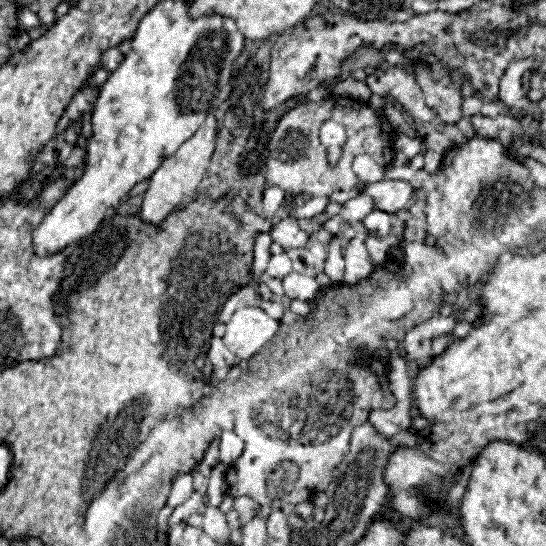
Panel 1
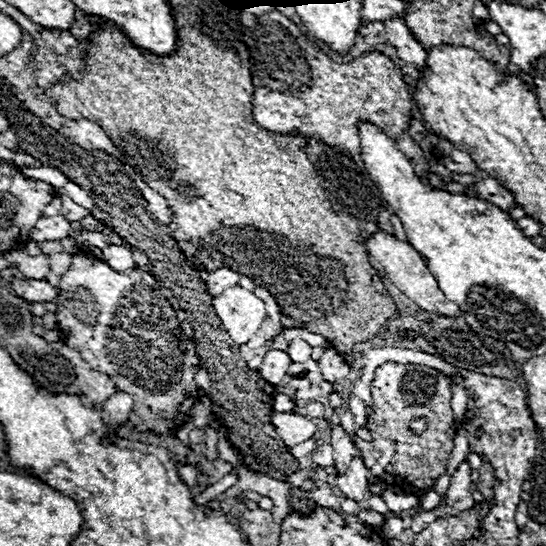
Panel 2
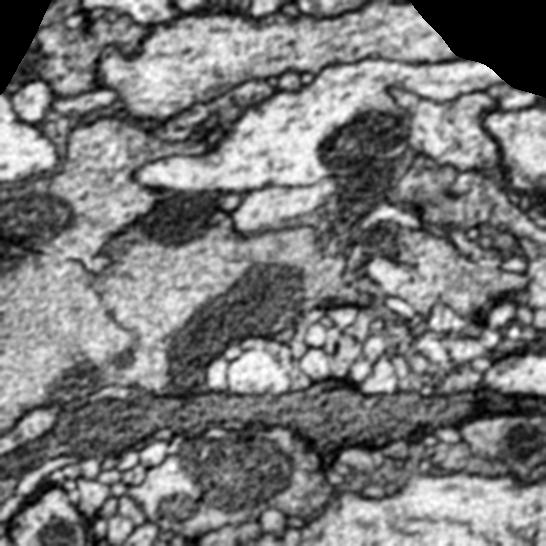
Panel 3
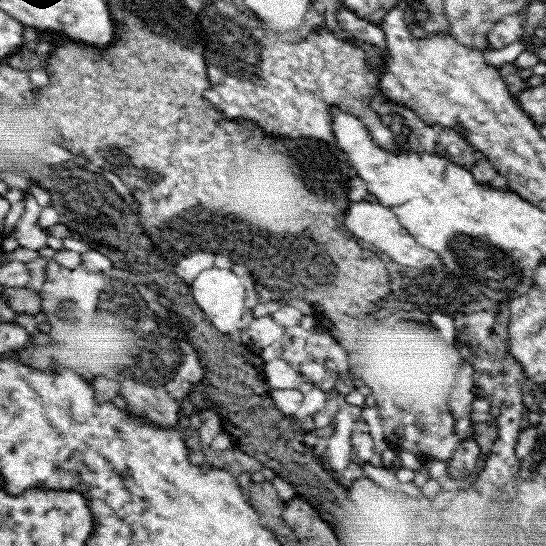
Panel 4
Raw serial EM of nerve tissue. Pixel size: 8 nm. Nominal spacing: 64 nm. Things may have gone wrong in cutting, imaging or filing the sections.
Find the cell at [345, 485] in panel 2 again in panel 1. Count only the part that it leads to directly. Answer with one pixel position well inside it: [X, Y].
[391, 196]

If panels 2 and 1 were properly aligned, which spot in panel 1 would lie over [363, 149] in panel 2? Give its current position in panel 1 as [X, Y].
[69, 237]

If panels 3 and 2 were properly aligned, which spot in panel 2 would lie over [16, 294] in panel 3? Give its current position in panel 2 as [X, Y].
[199, 68]

